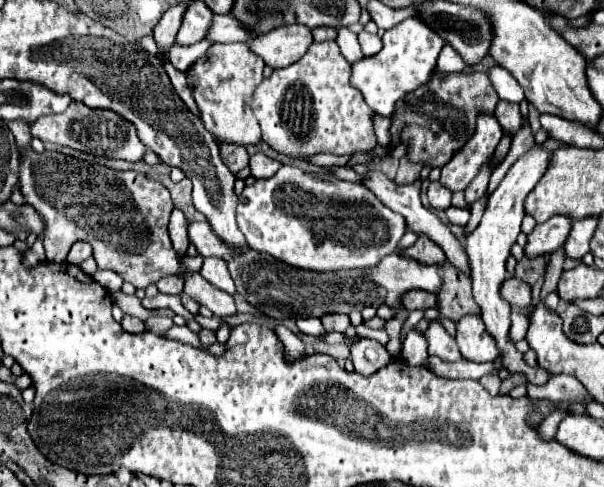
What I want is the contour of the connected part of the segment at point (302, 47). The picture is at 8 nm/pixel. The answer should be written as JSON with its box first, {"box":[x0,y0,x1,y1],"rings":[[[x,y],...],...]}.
{"box":[251,25,313,69],"rings":[[[305,25],[277,27],[269,35],[259,35],[251,41],[251,51],[265,61],[271,69],[283,69],[299,61],[313,43],[311,29]]]}

